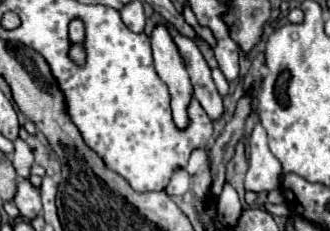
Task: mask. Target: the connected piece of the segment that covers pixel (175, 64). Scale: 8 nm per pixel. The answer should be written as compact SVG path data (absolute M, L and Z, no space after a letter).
M163 23L155 27L151 35L151 47L157 75L167 83L171 93L173 123L177 129L187 129L191 123L187 109L193 99L193 85L189 81L185 63L181 61L181 55Z

